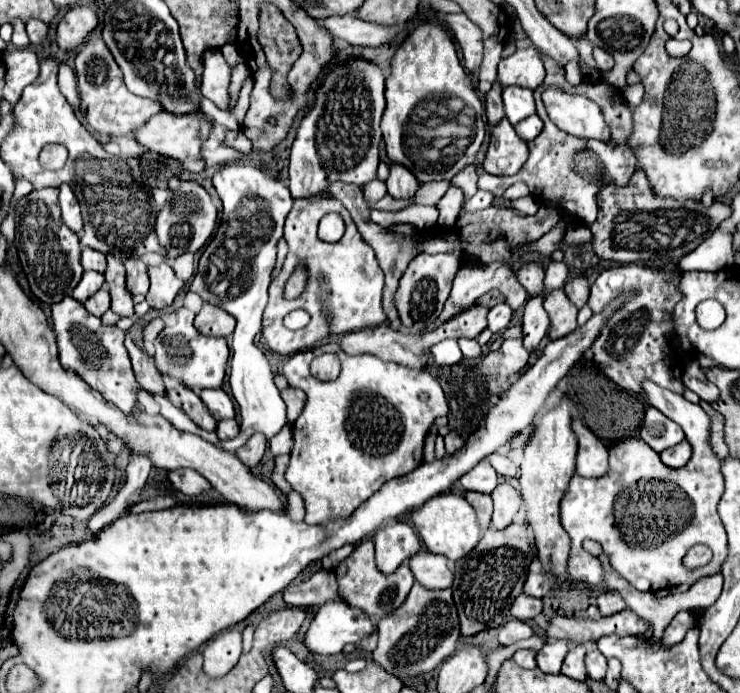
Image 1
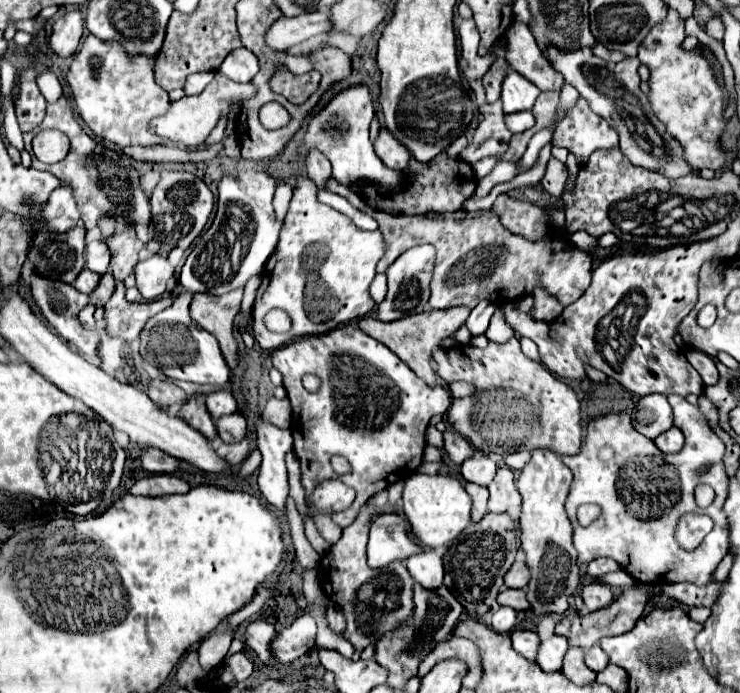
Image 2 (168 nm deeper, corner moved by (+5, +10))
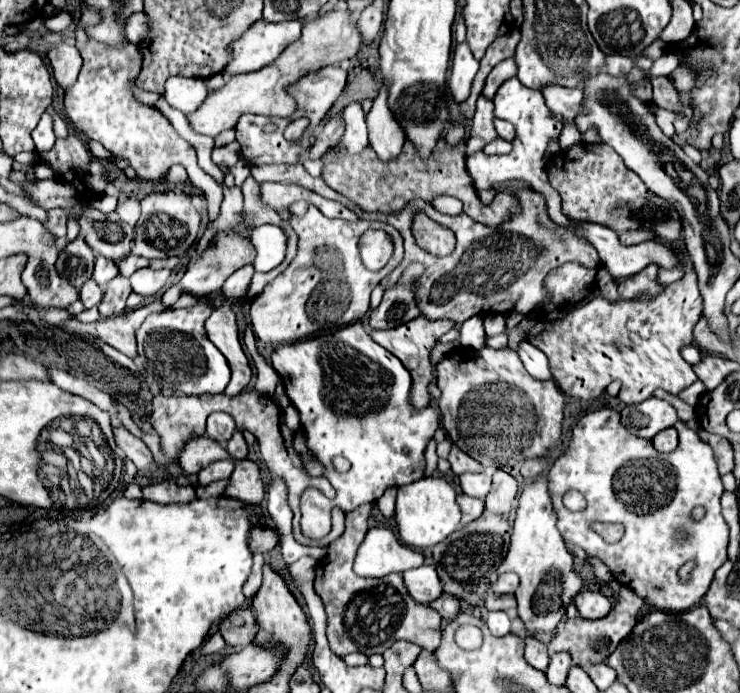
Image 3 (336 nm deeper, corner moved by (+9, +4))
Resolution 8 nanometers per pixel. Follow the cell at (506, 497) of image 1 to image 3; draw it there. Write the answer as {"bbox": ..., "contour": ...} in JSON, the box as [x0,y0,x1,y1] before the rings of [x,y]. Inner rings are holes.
{"bbox":[484,469,518,515],"contour":[[[498,469],[492,477],[492,489],[484,499],[486,511],[498,513],[498,515],[510,513],[510,509],[514,507],[514,501],[516,501],[516,491],[518,491],[516,479],[510,473]]]}

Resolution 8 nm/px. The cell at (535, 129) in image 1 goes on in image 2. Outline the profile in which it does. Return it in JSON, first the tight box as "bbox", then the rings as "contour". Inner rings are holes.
{"bbox":[504,111,536,133],"contour":[[[518,111],[518,113],[510,113],[504,117],[506,119],[506,125],[512,133],[522,133],[526,129],[532,129],[536,119],[532,115],[532,111]]]}

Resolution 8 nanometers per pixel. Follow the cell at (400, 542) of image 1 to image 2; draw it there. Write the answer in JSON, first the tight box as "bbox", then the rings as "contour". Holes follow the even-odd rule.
{"bbox":[368,513,422,567],"contour":[[[384,513],[372,521],[368,541],[370,567],[386,567],[392,561],[404,561],[420,551],[422,547],[414,539],[410,539],[406,521],[400,515]]]}

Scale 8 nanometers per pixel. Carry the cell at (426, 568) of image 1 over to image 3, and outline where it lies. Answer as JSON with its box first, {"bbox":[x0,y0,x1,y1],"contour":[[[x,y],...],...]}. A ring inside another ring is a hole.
{"bbox":[404,565,442,605],"contour":[[[422,565],[404,573],[404,585],[416,603],[428,605],[442,595],[442,583],[434,565]]]}

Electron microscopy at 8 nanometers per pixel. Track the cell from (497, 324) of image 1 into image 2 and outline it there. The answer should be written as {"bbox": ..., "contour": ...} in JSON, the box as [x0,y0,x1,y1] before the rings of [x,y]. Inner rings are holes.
{"bbox":[466,301,496,335],"contour":[[[480,301],[472,309],[472,313],[466,321],[466,327],[470,329],[470,333],[472,335],[482,335],[488,329],[488,323],[490,323],[490,317],[494,315],[494,311],[496,311],[496,305],[492,301]]]}

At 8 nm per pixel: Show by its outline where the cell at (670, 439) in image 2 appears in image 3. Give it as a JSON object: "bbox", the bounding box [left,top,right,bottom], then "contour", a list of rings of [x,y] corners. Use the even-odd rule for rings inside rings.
{"bbox":[652,427,678,453],"contour":[[[670,427],[670,429],[662,431],[662,433],[658,433],[652,441],[654,441],[654,447],[658,451],[670,453],[670,451],[674,451],[678,447],[678,431],[674,427]]]}

